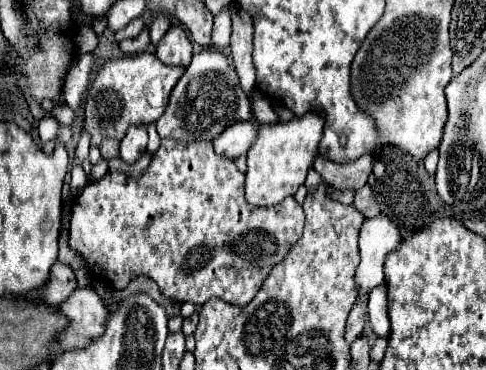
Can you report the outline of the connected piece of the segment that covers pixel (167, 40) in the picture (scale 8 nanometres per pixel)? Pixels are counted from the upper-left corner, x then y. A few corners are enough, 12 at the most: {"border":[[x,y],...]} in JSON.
{"border":[[178,25],[156,45],[166,65],[188,65],[192,43]]}

